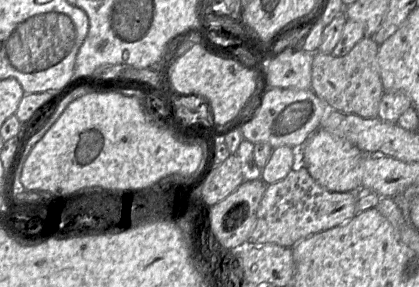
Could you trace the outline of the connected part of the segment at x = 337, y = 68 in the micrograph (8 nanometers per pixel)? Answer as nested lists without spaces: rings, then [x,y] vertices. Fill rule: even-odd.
[[[365,36],[342,57],[318,51],[313,53],[310,89],[331,110],[362,118],[377,118],[379,102],[384,93],[376,61],[378,47],[371,37]]]

